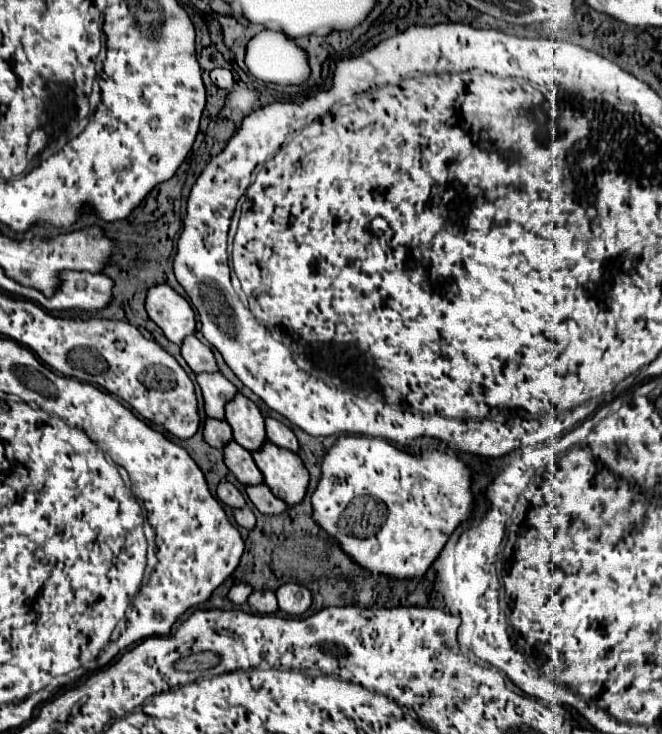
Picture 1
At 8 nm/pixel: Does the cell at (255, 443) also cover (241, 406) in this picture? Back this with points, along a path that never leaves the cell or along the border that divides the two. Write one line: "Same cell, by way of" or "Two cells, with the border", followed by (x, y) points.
Same cell, by way of (256, 440), (248, 432)

